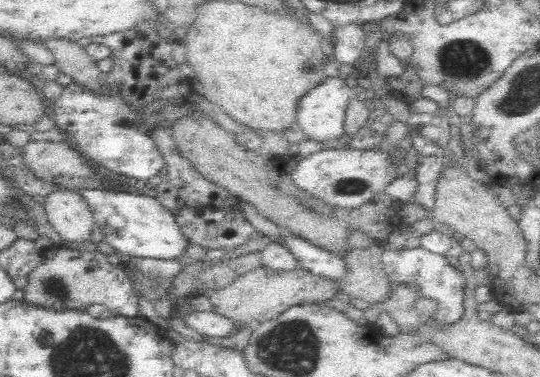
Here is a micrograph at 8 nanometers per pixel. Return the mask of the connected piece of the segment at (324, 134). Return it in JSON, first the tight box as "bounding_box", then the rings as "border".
{"bounding_box":[298,77,354,144],"border":[[[327,77],[320,86],[310,90],[298,104],[298,124],[304,134],[304,138],[312,139],[320,144],[328,144],[339,140],[343,144],[346,136],[346,112],[354,90],[346,85],[345,77]]]}

